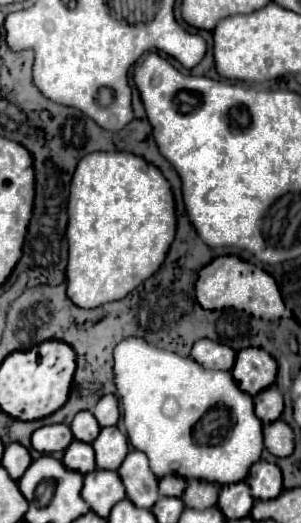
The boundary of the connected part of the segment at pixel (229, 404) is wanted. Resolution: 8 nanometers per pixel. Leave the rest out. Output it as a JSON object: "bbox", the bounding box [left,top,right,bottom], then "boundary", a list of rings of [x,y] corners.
{"bbox":[113,337,263,485],"boundary":[[[127,337],[123,339],[115,351],[113,351],[113,359],[115,359],[115,365],[113,365],[113,381],[115,381],[115,387],[117,387],[117,397],[121,399],[121,405],[123,405],[123,423],[125,423],[125,431],[127,431],[127,439],[129,443],[143,451],[147,457],[149,457],[149,465],[151,465],[151,471],[155,473],[155,477],[165,477],[165,475],[181,475],[185,479],[203,479],[203,481],[211,481],[211,483],[217,483],[217,485],[227,485],[227,483],[239,483],[247,477],[249,473],[249,467],[259,461],[261,457],[261,451],[263,451],[263,435],[261,435],[261,421],[255,417],[255,411],[253,411],[253,399],[251,395],[243,393],[229,371],[209,371],[209,369],[203,369],[197,361],[193,361],[191,357],[179,357],[177,353],[171,353],[171,351],[165,351],[165,349],[159,349],[151,343],[147,343],[145,339],[141,337]]]}

